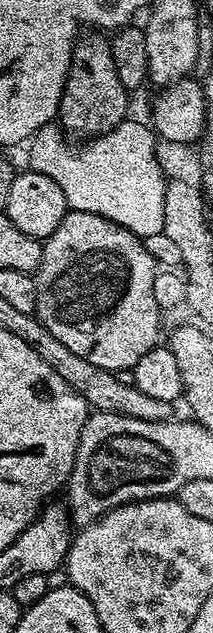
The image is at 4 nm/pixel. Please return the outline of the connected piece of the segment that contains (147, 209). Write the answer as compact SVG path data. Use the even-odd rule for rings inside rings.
M123 120L111 131L96 136L83 147L71 147L64 132L53 125L43 127L32 136L29 149L30 170L52 177L65 194L68 208L72 211L91 212L107 220L127 227L134 235L142 239L163 235L165 221L165 195L167 176L160 167L157 157L157 137L154 130L146 123Z

